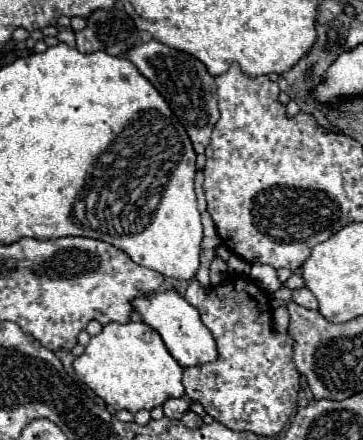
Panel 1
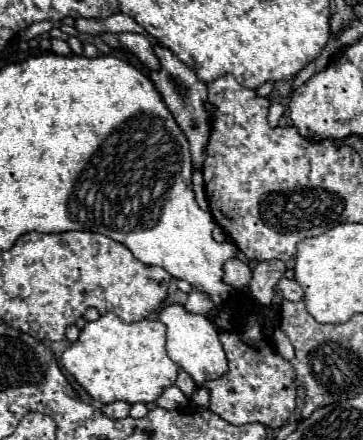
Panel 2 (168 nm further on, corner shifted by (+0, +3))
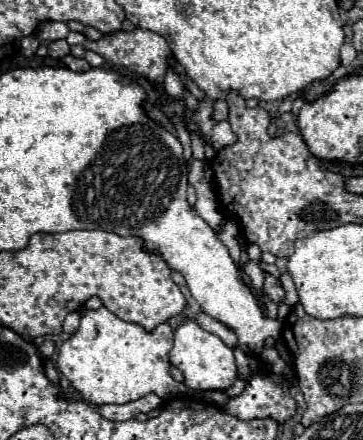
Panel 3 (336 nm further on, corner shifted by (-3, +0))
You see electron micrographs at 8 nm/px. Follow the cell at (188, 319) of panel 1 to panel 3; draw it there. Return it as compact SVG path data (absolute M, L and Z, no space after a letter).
M187 321L175 331L175 343L169 351L171 363L183 373L185 385L191 391L215 391L229 389L237 379L237 365L233 349L229 349L217 335L203 331L195 321Z

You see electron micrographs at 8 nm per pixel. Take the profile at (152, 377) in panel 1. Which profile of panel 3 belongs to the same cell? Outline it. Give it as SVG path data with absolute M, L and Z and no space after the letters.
M89 309L81 317L79 329L59 347L57 369L91 405L129 403L147 393L169 399L185 393L185 385L169 375L169 351L173 347L173 329L161 323L153 331L145 331L137 323L129 323L113 315L109 309Z

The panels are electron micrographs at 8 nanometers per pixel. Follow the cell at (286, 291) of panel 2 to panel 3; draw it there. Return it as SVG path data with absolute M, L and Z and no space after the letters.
M265 275L265 285L263 285L263 293L271 299L271 301L275 301L275 303L281 303L283 301L283 297L285 297L285 291L283 291L283 287L281 287L281 283L273 277L273 275Z

